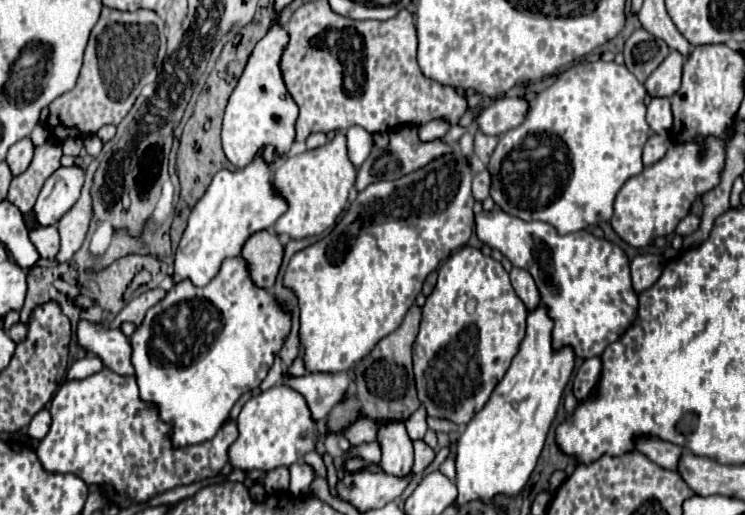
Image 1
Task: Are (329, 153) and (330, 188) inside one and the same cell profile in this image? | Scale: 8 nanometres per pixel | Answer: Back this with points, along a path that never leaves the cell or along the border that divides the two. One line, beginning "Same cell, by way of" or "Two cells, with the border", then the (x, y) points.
Same cell, by way of (325, 171)

